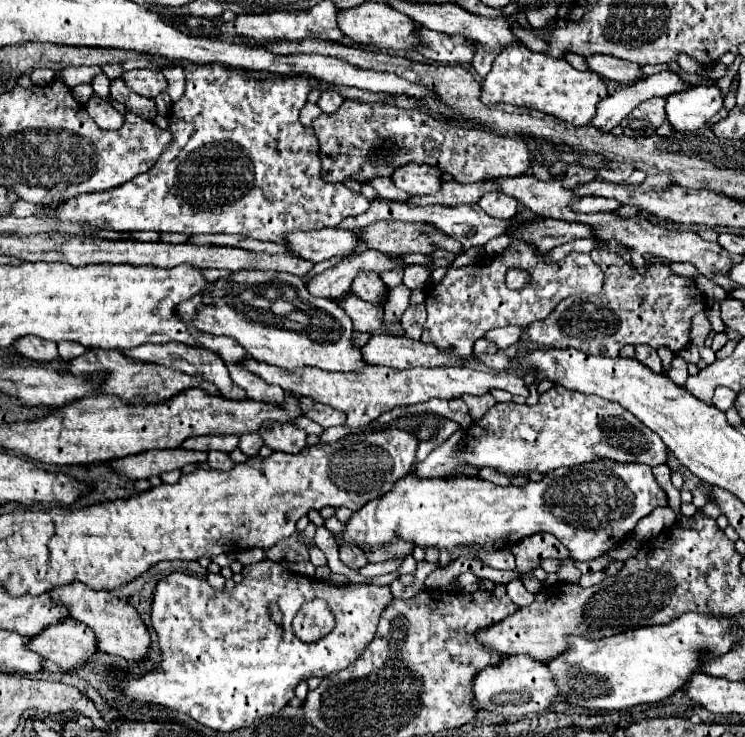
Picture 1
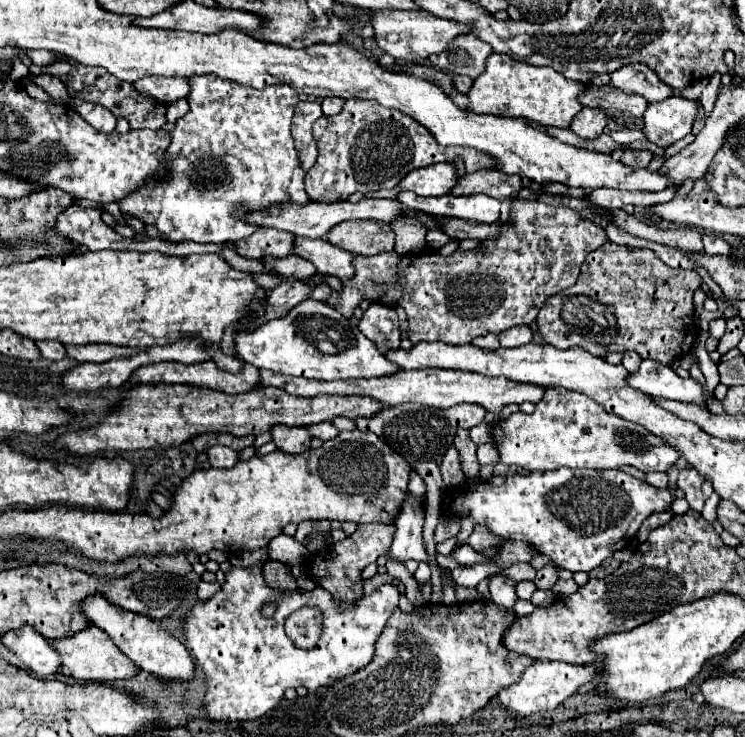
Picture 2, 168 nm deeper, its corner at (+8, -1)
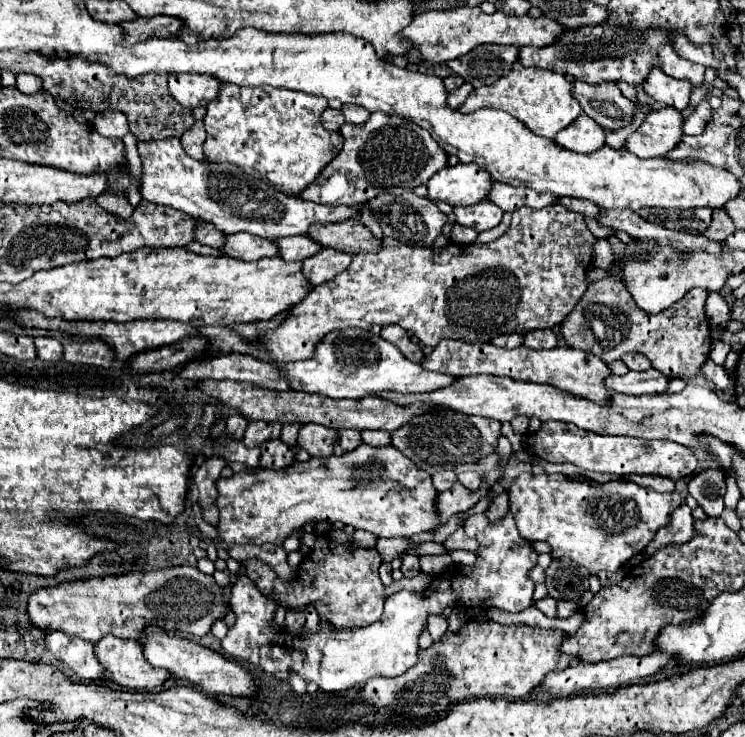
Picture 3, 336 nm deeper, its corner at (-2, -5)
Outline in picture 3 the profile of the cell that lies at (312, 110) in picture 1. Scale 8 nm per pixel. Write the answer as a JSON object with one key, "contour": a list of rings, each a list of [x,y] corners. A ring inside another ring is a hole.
{"contour":[[[326,108],[324,114],[322,114],[322,122],[324,122],[324,128],[328,128],[328,130],[340,130],[340,126],[342,126],[346,120],[344,120],[344,114],[342,114],[340,110]]]}

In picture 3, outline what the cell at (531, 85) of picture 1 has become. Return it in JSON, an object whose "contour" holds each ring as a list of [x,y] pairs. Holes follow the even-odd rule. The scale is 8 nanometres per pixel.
{"contour":[[[520,62],[510,70],[508,76],[496,80],[494,84],[480,86],[472,90],[472,94],[464,100],[464,104],[458,106],[460,112],[476,112],[478,108],[494,108],[504,110],[518,118],[530,132],[554,138],[562,128],[570,126],[580,114],[580,104],[572,98],[572,80],[564,74],[552,72],[552,70],[540,70],[540,68],[524,68]]]}

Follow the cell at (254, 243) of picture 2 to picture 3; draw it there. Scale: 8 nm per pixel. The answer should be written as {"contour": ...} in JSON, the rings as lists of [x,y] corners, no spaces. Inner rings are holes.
{"contour":[[[230,234],[220,252],[236,260],[260,260],[266,256],[278,256],[274,242],[266,238],[252,238],[252,234]]]}

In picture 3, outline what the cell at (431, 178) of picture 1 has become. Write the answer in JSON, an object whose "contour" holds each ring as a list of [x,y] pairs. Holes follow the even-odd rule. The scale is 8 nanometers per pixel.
{"contour":[[[456,164],[446,166],[428,180],[428,198],[440,200],[450,206],[474,206],[488,198],[492,176],[480,166]]]}

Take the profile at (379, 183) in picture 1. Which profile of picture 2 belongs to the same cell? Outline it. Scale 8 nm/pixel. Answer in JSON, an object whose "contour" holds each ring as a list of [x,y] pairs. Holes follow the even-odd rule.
{"contour":[[[402,190],[396,196],[396,200],[410,206],[410,208],[414,208],[414,210],[426,210],[430,214],[466,218],[466,220],[474,220],[474,222],[492,224],[500,218],[500,202],[490,198],[490,196],[484,196],[484,194],[422,198],[414,192]]]}

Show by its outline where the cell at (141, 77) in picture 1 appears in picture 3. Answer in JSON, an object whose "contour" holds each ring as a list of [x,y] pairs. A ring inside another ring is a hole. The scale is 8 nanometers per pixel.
{"contour":[[[170,74],[168,80],[170,94],[176,98],[176,102],[190,108],[202,104],[206,106],[208,102],[212,102],[218,96],[220,86],[222,82],[208,74]],[[192,102],[202,102],[202,104],[192,104]]]}

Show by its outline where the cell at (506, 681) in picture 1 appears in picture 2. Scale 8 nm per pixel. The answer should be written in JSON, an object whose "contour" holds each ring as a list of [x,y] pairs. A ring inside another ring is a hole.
{"contour":[[[536,660],[532,666],[524,670],[518,682],[512,686],[500,690],[492,702],[498,702],[504,710],[518,714],[518,716],[532,716],[538,712],[554,710],[560,702],[564,702],[568,696],[572,696],[580,686],[592,682],[596,678],[596,668],[594,666],[576,666],[576,664],[566,664],[566,662],[542,662]]]}

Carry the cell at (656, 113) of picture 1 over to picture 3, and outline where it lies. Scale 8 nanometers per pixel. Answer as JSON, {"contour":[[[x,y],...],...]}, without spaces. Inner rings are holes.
{"contour":[[[574,80],[572,96],[578,100],[584,114],[598,122],[604,130],[620,130],[634,118],[634,102],[624,98],[614,82],[588,84]]]}

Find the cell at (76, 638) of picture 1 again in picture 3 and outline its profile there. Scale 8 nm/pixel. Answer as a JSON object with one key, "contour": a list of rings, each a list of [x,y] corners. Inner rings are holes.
{"contour":[[[104,636],[96,644],[96,654],[104,664],[110,678],[130,690],[156,690],[162,686],[170,672],[164,668],[154,668],[144,658],[144,648],[140,642],[120,640],[116,636]]]}

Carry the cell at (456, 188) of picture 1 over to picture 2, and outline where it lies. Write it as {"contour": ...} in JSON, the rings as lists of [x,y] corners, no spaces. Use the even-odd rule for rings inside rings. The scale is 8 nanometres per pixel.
{"contour":[[[478,170],[476,174],[462,176],[456,186],[450,190],[452,196],[466,196],[466,194],[488,194],[498,200],[506,200],[518,194],[522,188],[522,178],[516,174],[502,174],[500,170]]]}

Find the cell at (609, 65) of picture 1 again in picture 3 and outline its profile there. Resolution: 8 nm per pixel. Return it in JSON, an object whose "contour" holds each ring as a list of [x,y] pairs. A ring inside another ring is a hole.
{"contour":[[[652,70],[652,74],[648,76],[648,82],[644,82],[642,88],[654,100],[664,102],[676,110],[684,110],[690,102],[690,92],[694,86],[688,80],[670,78],[662,74],[662,70]]]}

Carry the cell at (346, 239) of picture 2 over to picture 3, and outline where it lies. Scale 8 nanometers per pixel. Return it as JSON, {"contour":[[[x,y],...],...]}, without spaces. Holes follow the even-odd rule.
{"contour":[[[356,218],[344,222],[330,222],[330,224],[312,224],[308,236],[320,246],[330,246],[334,250],[344,250],[348,254],[356,252],[372,252],[380,250],[382,242],[374,238],[374,234]]]}

